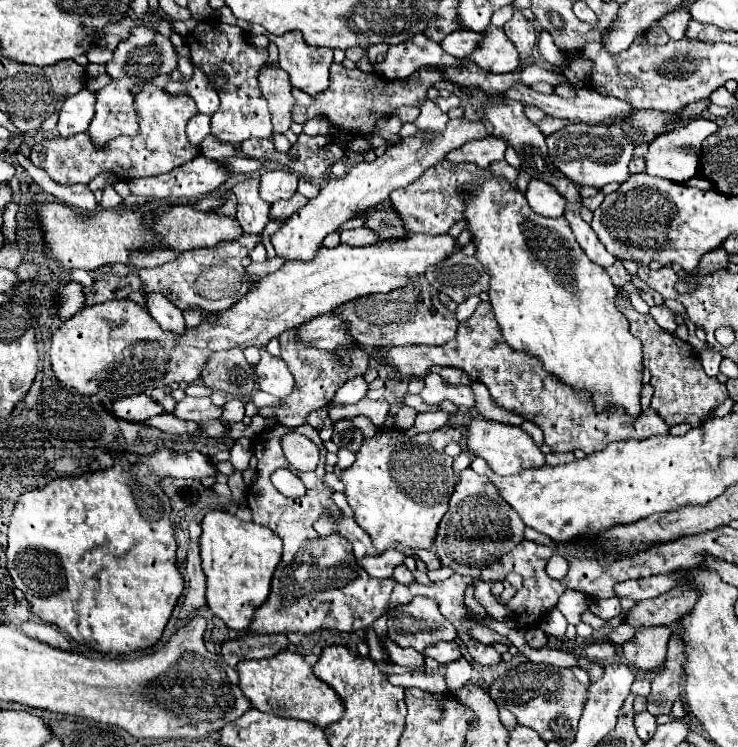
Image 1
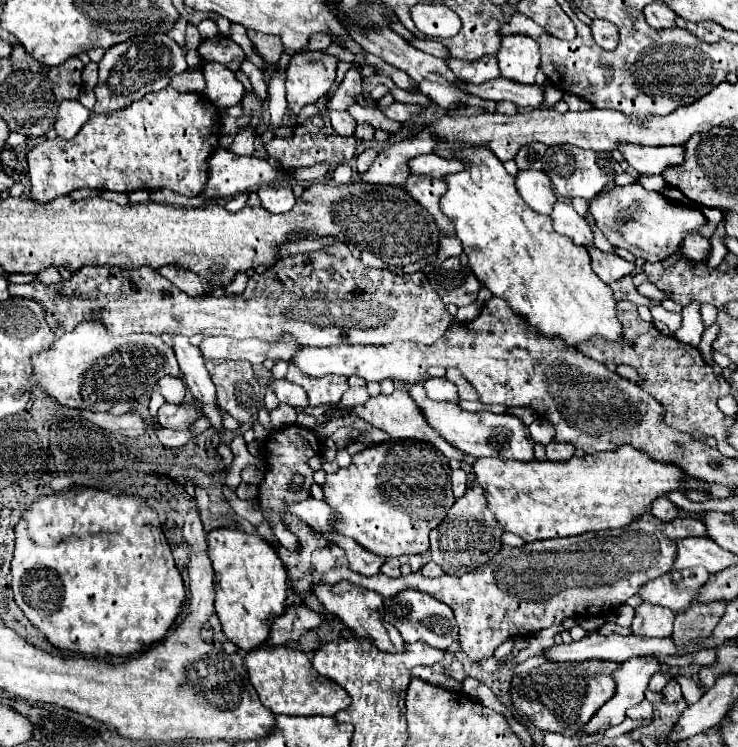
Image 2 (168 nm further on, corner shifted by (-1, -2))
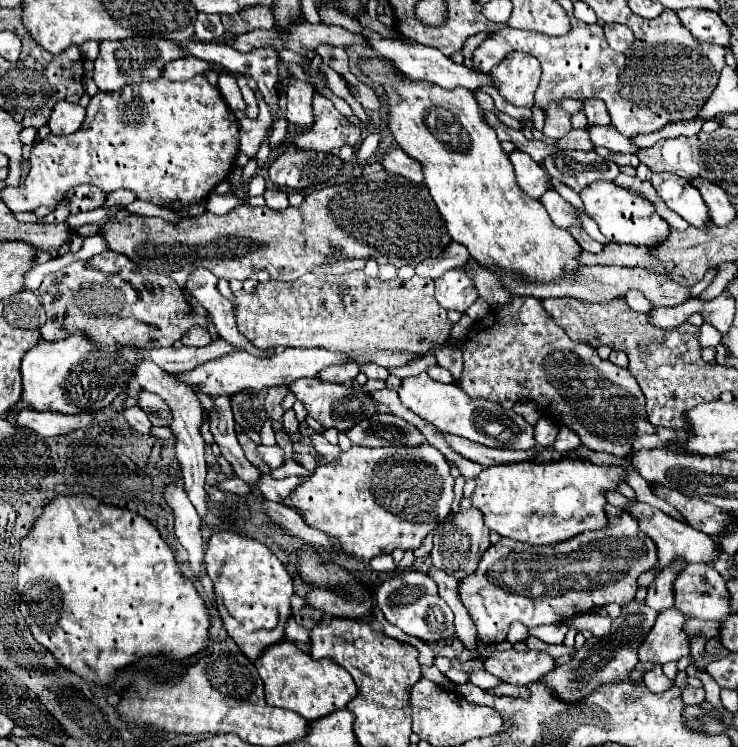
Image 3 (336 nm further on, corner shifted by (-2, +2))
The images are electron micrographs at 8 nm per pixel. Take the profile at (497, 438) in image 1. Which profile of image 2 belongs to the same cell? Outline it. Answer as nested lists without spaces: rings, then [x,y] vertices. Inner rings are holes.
[[[412,384],[408,388],[410,398],[416,402],[420,408],[424,420],[452,446],[460,448],[472,458],[482,458],[482,456],[492,456],[492,458],[504,458],[504,460],[522,460],[528,462],[534,458],[534,440],[530,436],[528,426],[512,416],[512,414],[492,414],[488,410],[482,412],[466,412],[454,402],[434,402],[426,396],[424,384]]]

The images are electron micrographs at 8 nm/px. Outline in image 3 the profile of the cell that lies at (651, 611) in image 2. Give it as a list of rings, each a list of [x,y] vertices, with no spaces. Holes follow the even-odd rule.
[[[677,562],[673,566],[665,568],[653,580],[653,584],[647,588],[647,598],[645,598],[645,604],[649,608],[655,608],[655,612],[663,612],[663,610],[667,610],[667,608],[673,606],[675,600],[673,600],[673,586],[671,584],[673,584],[673,580],[675,580],[675,576],[677,576],[677,572],[681,568],[685,568],[685,564]]]

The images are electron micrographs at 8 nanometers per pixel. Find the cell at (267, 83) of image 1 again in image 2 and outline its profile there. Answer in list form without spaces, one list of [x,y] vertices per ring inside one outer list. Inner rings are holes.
[[[248,32],[248,38],[252,40],[252,44],[256,44],[256,48],[260,50],[260,56],[268,62],[266,74],[272,76],[274,70],[276,70],[276,62],[280,58],[280,54],[284,52],[282,42],[278,40],[278,36],[274,36],[274,34],[262,34],[262,32]]]

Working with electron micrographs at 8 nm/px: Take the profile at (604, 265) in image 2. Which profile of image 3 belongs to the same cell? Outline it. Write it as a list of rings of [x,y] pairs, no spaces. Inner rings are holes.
[[[571,228],[569,230],[571,234],[573,234],[573,238],[579,242],[579,246],[585,250],[585,252],[591,252],[591,254],[599,254],[601,250],[603,250],[603,244],[599,244],[599,242],[595,242],[585,230],[581,230],[581,228]]]

